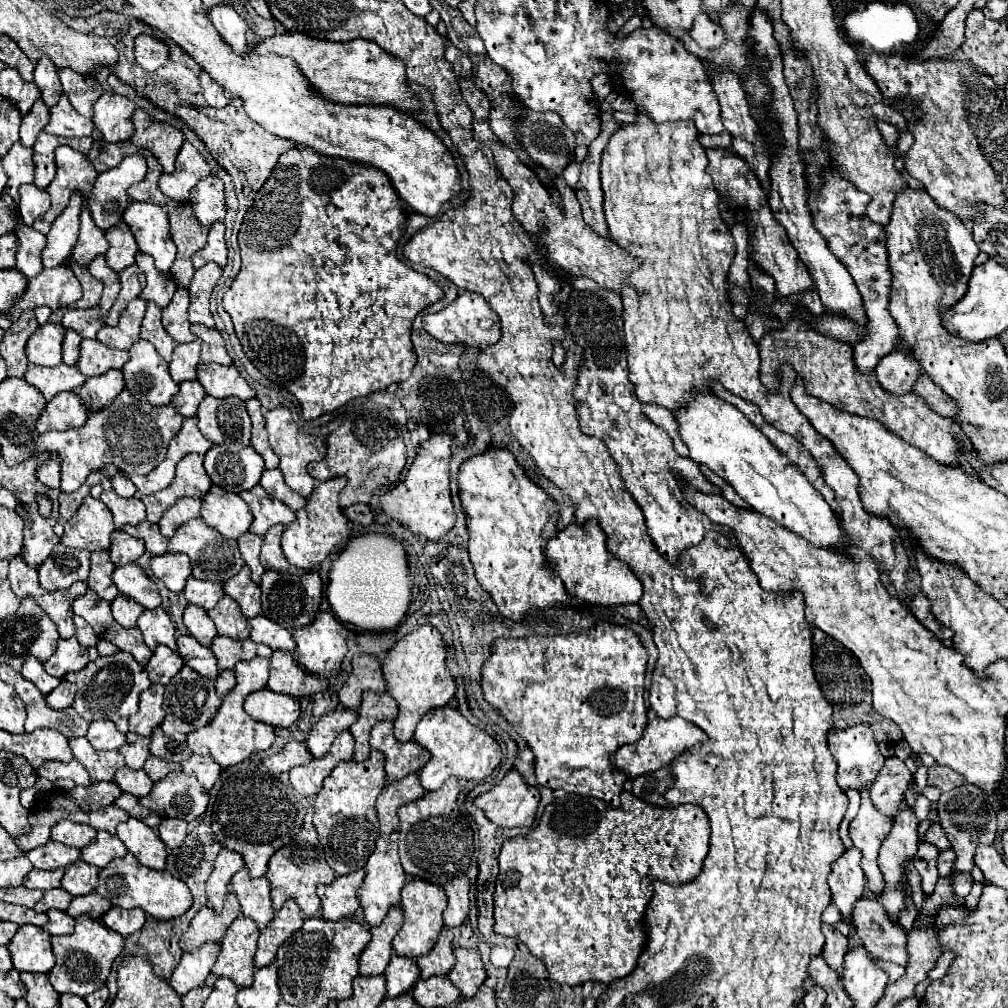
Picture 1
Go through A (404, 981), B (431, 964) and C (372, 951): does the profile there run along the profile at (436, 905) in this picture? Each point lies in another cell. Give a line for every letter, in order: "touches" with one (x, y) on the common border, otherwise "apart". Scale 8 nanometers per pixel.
A: touches (404, 956)
B: touches (433, 945)
C: touches (398, 929)

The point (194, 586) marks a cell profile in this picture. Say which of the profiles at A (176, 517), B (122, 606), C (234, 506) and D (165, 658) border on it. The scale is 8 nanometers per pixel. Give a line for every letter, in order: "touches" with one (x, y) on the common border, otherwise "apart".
A: apart
B: apart
C: apart
D: apart

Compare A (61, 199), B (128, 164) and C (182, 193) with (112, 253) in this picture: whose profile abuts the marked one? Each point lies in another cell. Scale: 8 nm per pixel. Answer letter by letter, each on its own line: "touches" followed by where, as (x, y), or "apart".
A: apart
B: touches (113, 226)
C: apart

